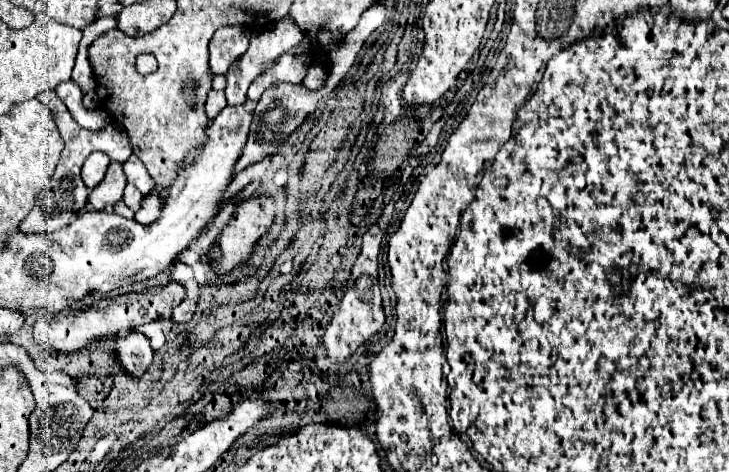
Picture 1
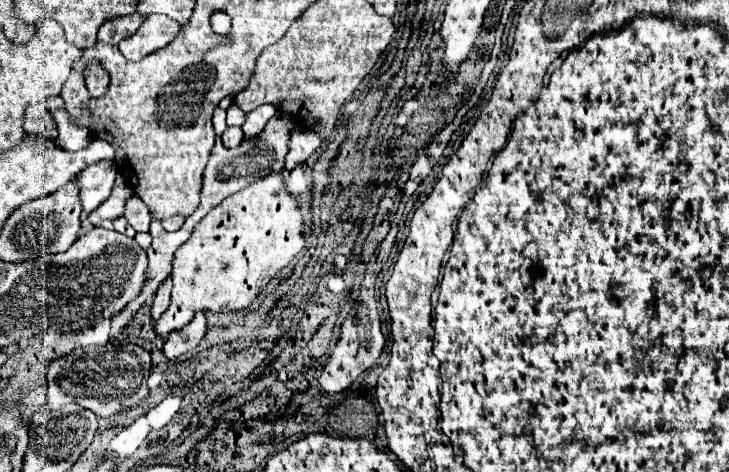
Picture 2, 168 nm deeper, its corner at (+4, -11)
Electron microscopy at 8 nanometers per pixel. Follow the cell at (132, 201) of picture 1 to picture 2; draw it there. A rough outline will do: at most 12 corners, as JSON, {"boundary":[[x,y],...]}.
{"boundary":[[136,194],[124,218],[136,232],[148,232],[150,212]]}

